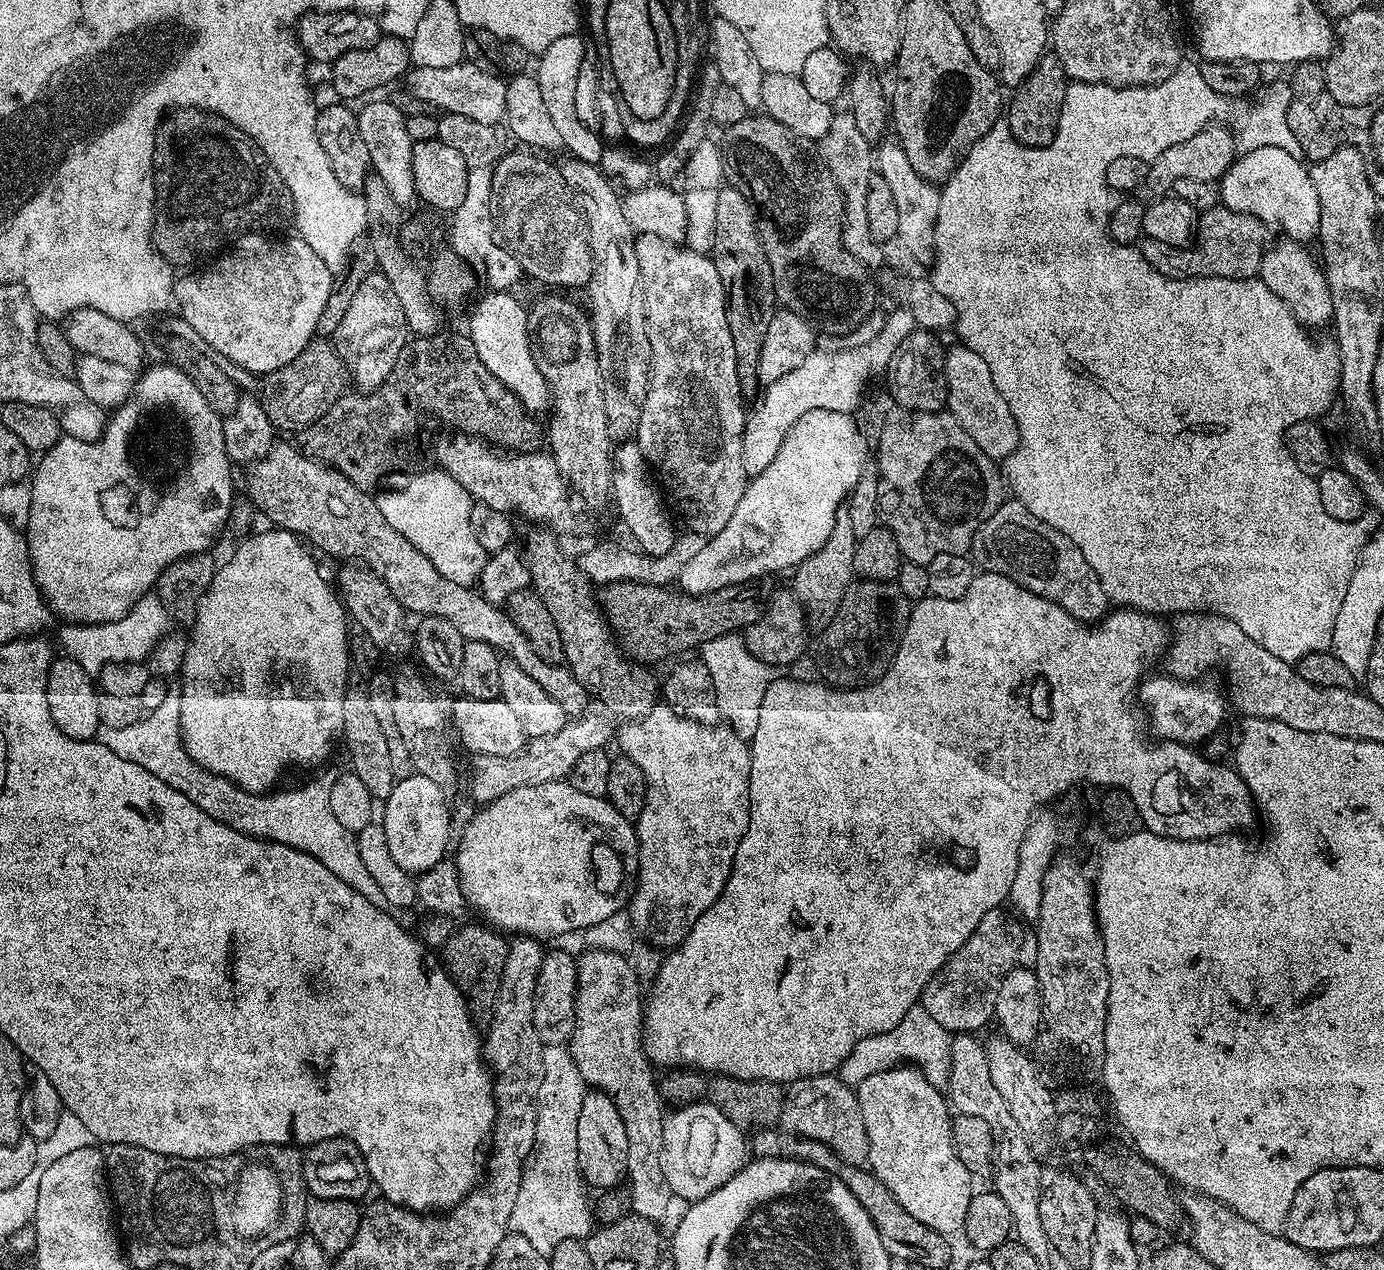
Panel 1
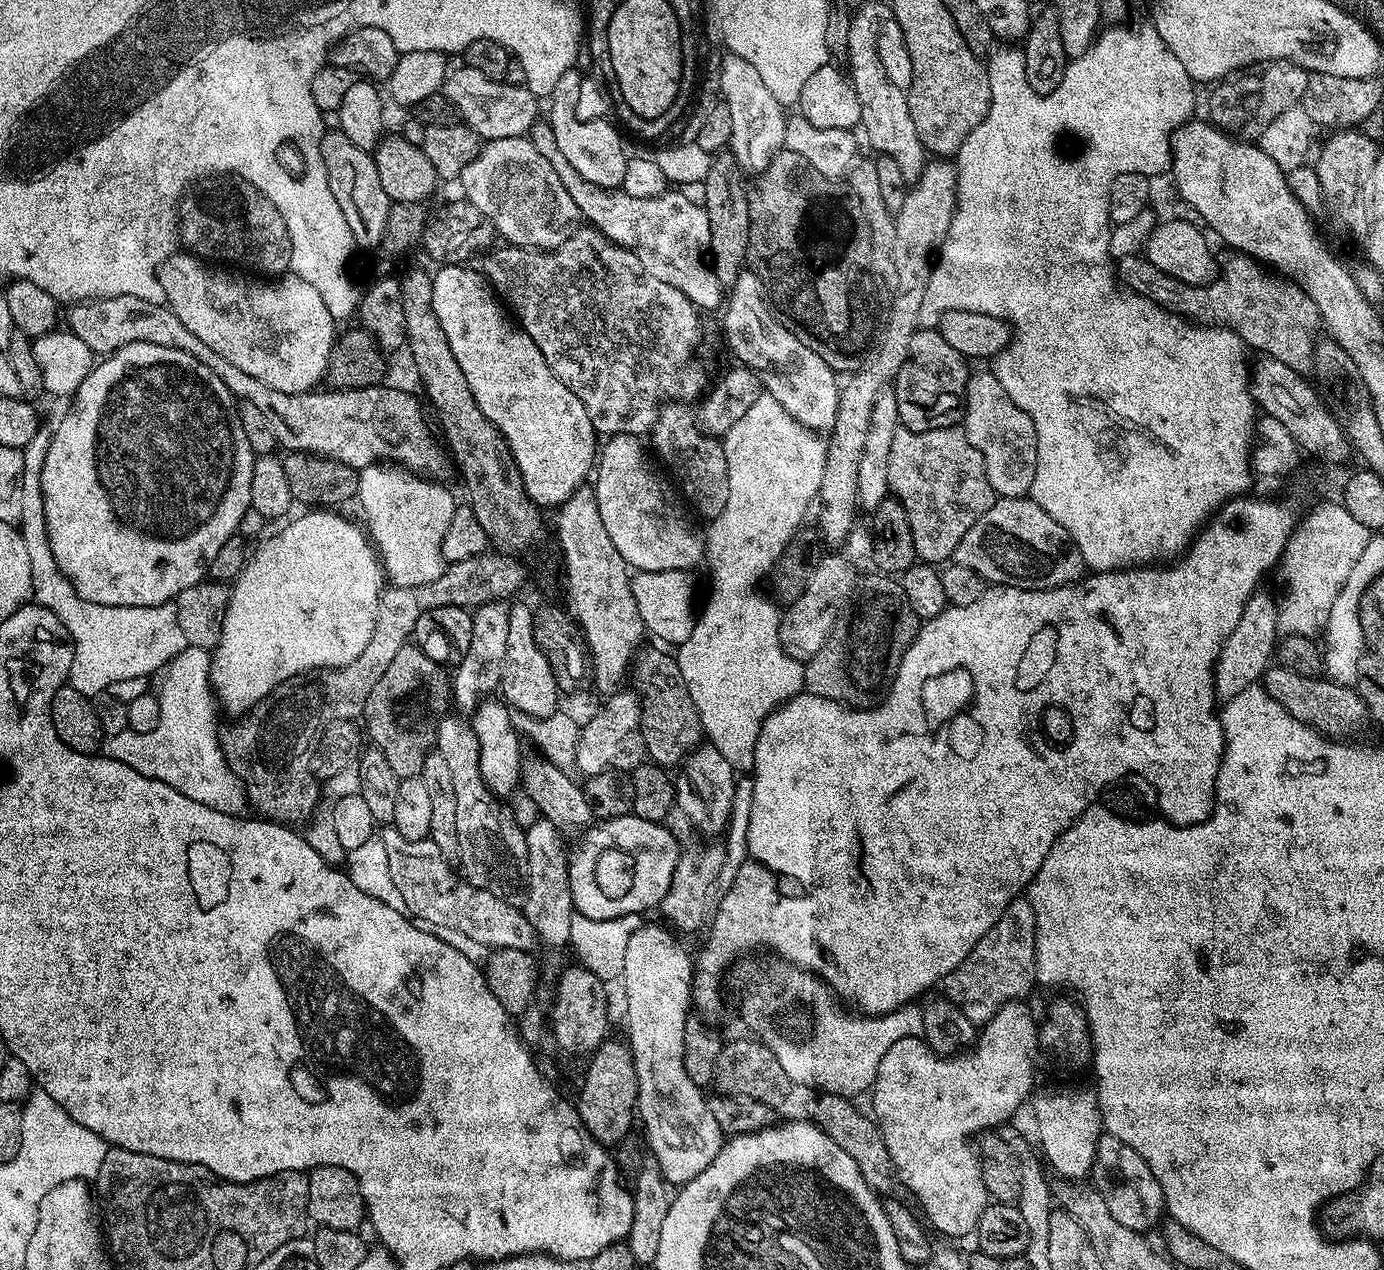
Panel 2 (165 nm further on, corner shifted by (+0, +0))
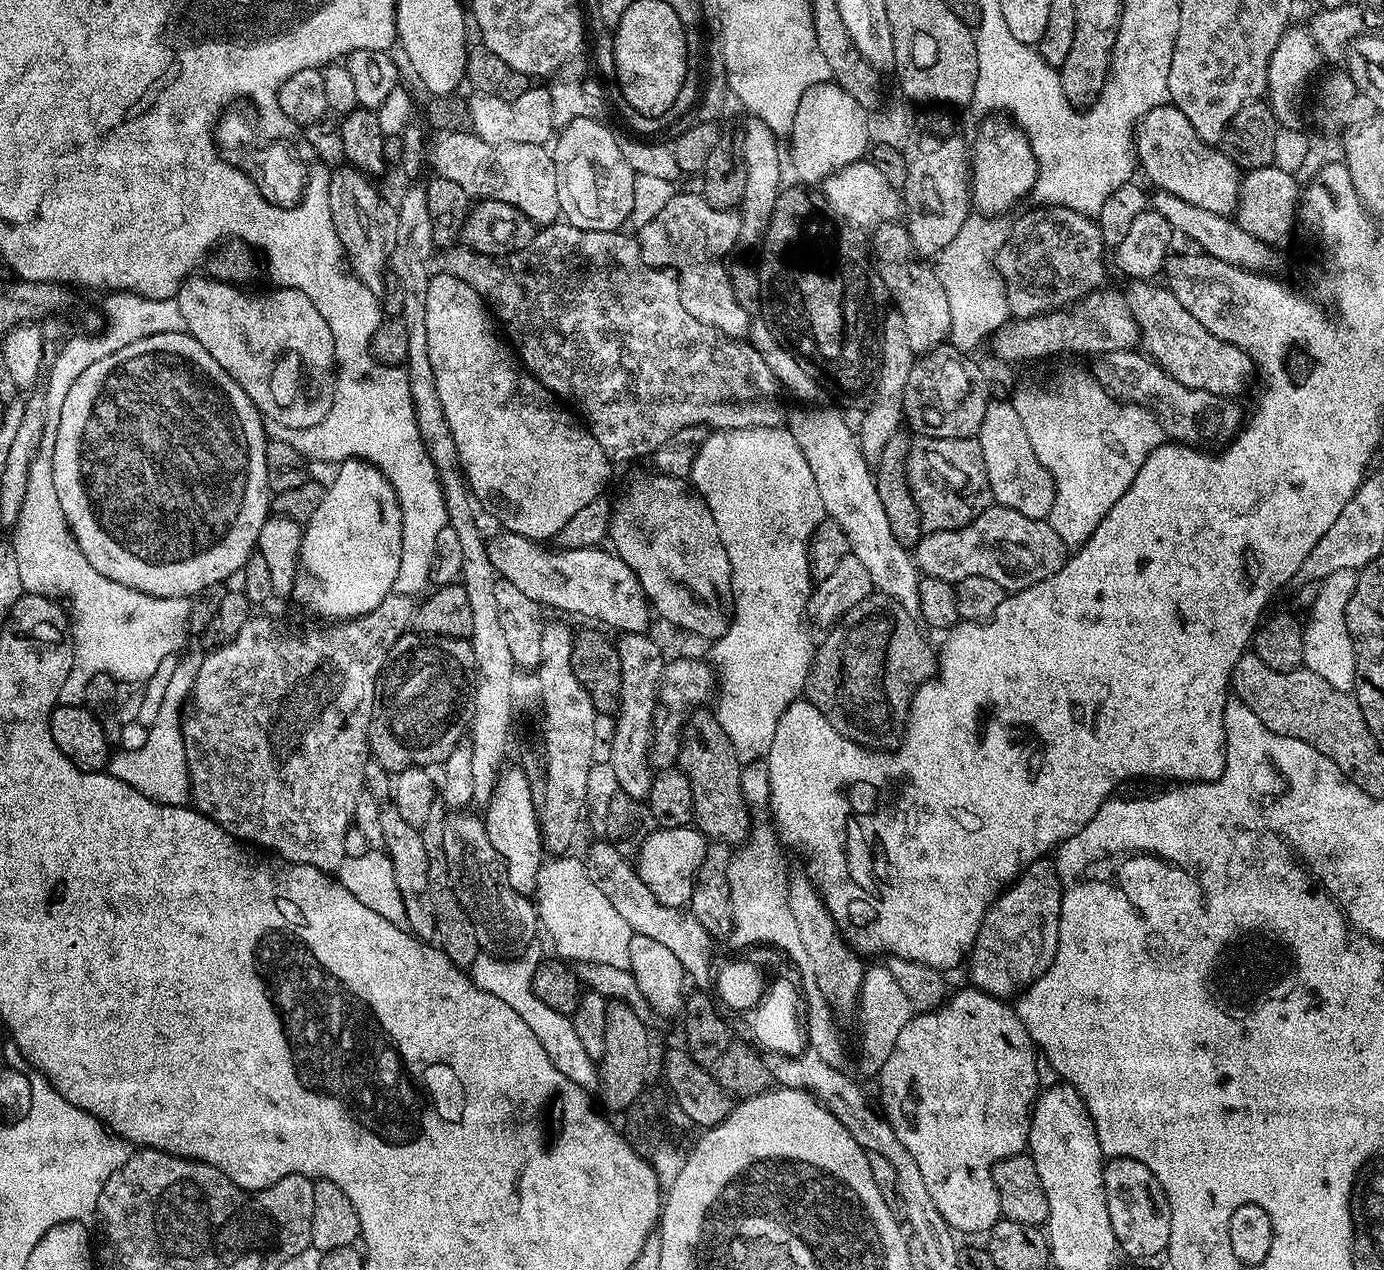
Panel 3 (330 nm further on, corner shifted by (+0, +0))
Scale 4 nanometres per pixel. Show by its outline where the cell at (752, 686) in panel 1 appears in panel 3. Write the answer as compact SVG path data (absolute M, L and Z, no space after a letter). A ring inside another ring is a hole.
M784 426L713 431L696 449L690 484L703 496L718 526L732 571L733 609L728 629L711 645L710 660L718 677L714 715L742 762L764 760L782 714L804 696L804 683L812 665L814 640L812 644L808 599L812 597L814 581L808 566L808 544L816 527L826 519L822 494L818 494L818 482L810 474L798 442Z

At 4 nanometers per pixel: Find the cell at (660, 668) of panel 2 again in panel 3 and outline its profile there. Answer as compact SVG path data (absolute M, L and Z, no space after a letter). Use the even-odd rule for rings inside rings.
M696 710L687 717L680 736L678 767L690 778L690 792L694 794L694 824L709 841L739 846L748 839L754 816L742 794L740 772L742 761L734 754L730 738L718 726L711 711Z

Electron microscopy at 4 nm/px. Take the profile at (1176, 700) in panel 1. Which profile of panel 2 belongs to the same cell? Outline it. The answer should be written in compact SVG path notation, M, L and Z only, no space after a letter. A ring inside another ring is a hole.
M1257 590L1246 602L1246 610L1234 626L1234 634L1226 638L1226 642L1220 651L1220 657L1216 659L1216 694L1221 701L1227 702L1235 696L1243 697L1244 691L1252 683L1259 681L1264 673L1268 671L1274 660L1274 653L1278 643L1278 629L1276 619L1278 618L1278 600L1274 595Z

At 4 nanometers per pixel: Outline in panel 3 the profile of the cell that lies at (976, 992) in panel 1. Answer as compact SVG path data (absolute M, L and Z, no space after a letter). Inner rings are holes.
M1051 859L1035 860L1032 865L1024 871L1018 879L1013 880L1003 892L997 896L996 901L988 908L986 918L982 922L982 926L978 930L978 938L976 945L972 947L970 953L970 964L972 960L972 980L971 987L980 988L986 994L991 996L999 996L1001 998L1012 998L1030 987L1038 978L1042 978L1042 974L1046 974L1046 970L1050 970L1050 966L1054 962L1054 958L1058 954L1058 942L1060 941L1060 874L1056 871L1056 865Z

